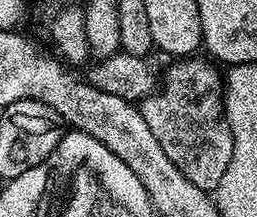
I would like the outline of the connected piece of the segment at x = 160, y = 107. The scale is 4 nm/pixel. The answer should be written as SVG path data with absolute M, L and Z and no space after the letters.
M182 57L171 62L174 64L164 75L164 86L141 100L140 108L170 160L191 183L212 193L228 169L234 142L226 119L223 72L218 72L219 68L209 58L198 58Z

